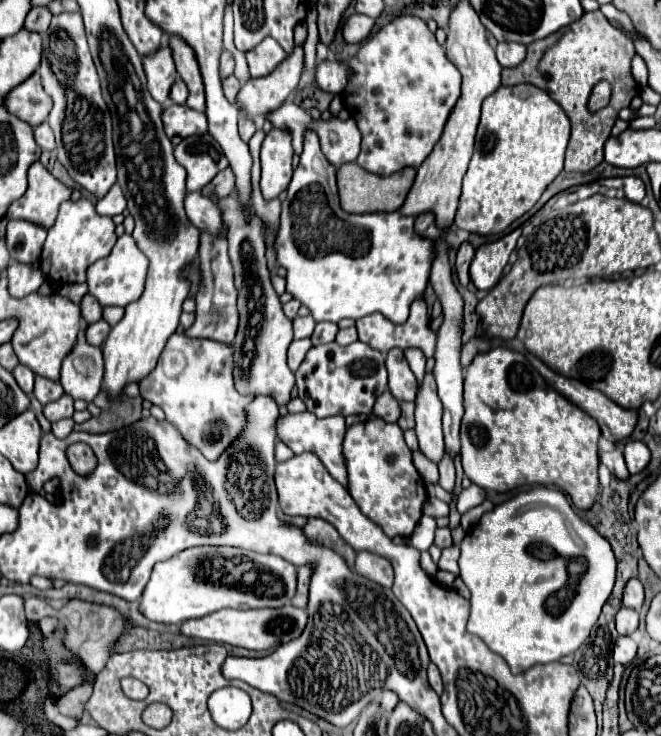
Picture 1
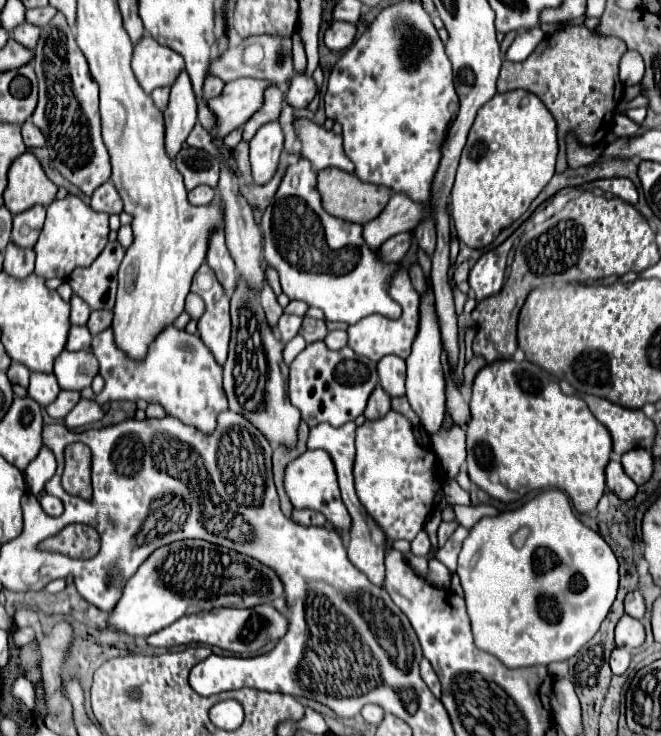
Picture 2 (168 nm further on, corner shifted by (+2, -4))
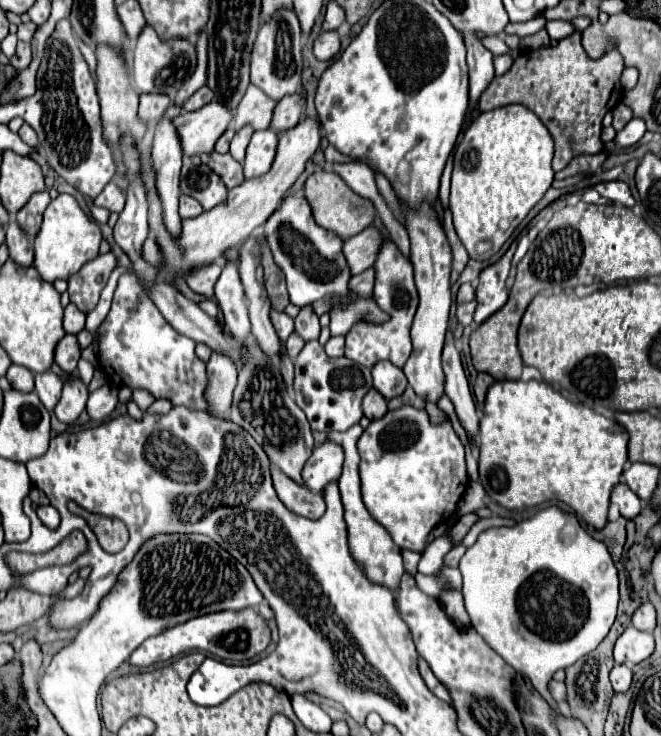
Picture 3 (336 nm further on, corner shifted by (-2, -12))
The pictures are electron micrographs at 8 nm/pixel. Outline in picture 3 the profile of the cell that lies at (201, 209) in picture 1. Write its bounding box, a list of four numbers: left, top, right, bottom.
[215,260,251,340]

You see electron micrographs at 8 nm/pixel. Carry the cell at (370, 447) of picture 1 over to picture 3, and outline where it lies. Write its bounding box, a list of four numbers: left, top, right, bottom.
[357,408,467,552]

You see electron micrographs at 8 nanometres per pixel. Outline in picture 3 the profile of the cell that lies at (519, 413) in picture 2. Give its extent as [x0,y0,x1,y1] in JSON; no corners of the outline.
[479,380,627,530]

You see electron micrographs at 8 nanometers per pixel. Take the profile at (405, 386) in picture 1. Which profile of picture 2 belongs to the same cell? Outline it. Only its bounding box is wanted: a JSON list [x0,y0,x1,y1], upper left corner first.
[377,356,405,398]

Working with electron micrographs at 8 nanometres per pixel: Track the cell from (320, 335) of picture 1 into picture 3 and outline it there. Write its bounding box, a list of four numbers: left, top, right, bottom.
[295,306,321,342]

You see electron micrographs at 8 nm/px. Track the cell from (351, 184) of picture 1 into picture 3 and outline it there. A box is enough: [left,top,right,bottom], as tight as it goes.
[305,170,377,240]

